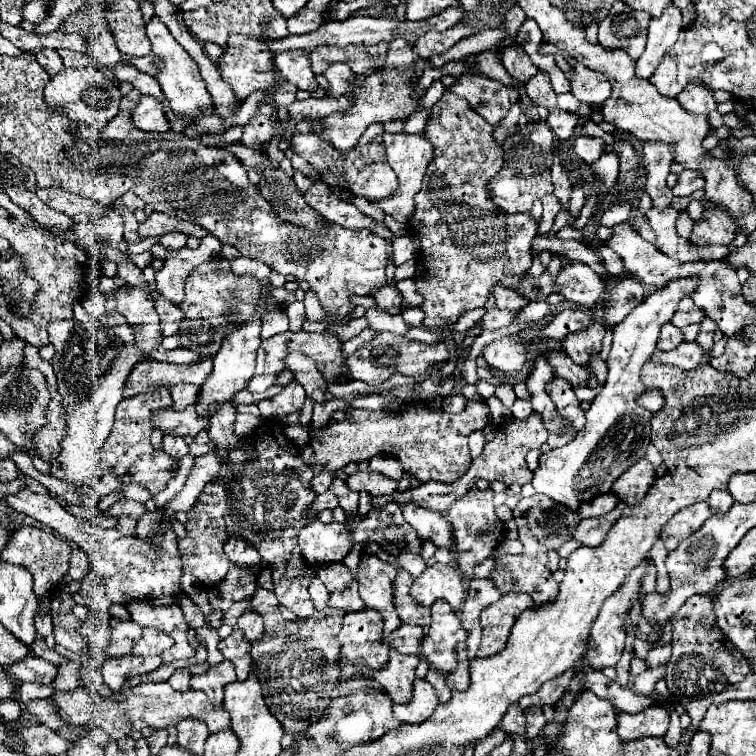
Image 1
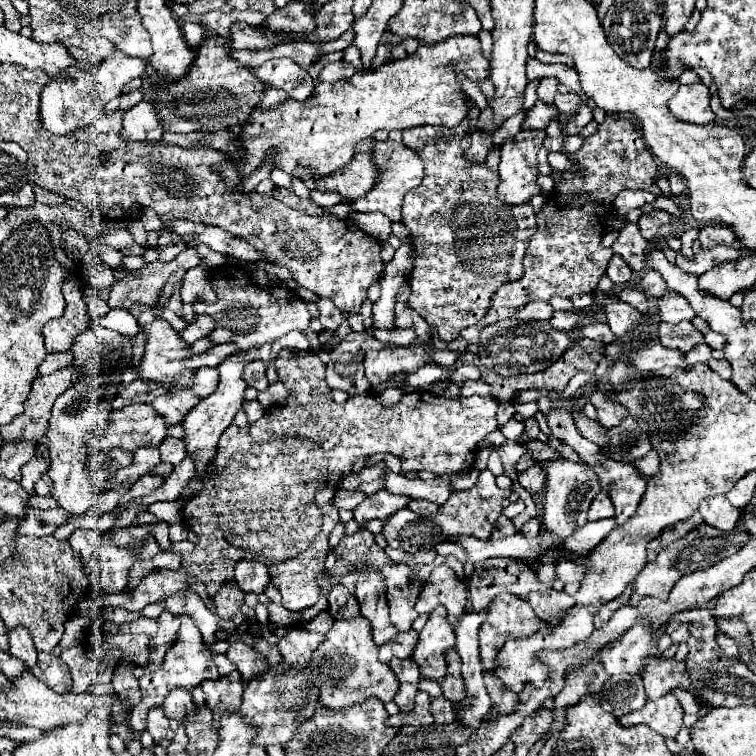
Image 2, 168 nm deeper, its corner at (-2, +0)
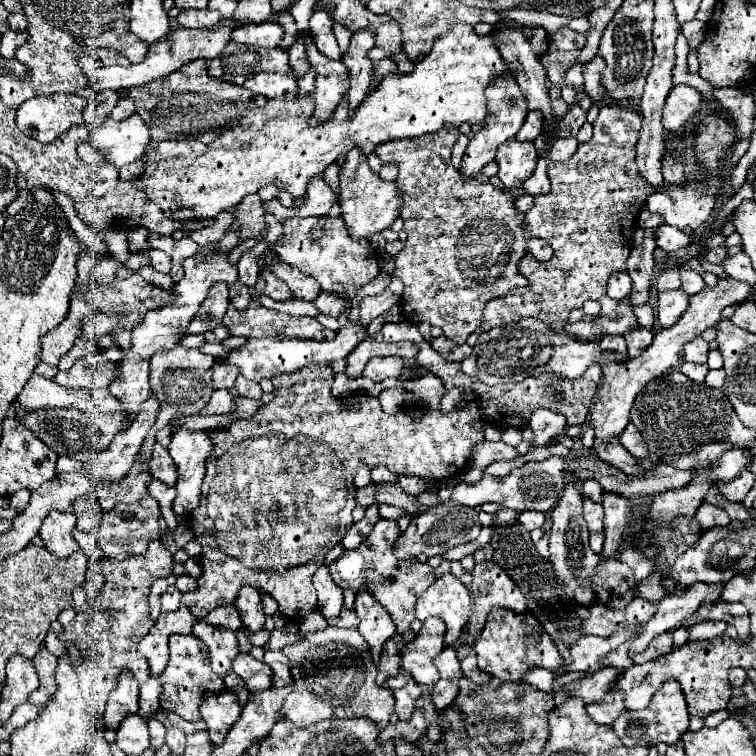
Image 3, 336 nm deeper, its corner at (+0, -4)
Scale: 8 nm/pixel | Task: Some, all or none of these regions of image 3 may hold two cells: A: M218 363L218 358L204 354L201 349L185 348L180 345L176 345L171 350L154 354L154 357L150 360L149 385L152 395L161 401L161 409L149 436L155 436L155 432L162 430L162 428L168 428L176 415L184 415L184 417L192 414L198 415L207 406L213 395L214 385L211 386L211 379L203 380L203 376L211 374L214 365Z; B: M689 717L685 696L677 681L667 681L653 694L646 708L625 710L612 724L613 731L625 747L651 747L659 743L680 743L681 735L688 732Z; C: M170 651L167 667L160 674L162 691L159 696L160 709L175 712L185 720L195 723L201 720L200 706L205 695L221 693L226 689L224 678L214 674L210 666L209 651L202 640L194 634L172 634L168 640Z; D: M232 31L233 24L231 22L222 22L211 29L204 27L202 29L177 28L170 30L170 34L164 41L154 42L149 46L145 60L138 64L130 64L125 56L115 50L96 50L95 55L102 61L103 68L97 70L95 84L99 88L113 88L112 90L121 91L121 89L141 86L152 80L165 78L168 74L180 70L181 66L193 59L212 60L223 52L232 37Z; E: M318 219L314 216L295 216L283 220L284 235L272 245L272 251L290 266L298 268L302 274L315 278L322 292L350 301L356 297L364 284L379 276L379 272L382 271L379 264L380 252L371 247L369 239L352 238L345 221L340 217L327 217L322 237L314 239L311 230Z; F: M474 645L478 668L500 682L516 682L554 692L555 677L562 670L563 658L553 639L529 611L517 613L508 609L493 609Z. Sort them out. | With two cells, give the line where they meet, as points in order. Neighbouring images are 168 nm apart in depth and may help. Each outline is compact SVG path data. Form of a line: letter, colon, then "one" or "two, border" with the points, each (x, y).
A: one
B: one
C: one
D: two, border (103, 65), (117, 64), (130, 65)
E: one
F: two, border (556, 674), (545, 667), (535, 666), (520, 682)

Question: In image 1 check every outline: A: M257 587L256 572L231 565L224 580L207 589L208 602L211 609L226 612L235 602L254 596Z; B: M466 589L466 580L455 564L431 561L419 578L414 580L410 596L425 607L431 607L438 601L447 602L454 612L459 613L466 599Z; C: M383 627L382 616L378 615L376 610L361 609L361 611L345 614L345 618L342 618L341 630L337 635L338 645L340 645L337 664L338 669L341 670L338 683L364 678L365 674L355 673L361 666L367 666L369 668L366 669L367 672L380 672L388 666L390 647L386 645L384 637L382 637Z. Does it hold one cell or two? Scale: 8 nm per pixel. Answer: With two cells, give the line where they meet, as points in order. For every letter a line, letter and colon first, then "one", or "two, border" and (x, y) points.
A: one
B: one
C: one

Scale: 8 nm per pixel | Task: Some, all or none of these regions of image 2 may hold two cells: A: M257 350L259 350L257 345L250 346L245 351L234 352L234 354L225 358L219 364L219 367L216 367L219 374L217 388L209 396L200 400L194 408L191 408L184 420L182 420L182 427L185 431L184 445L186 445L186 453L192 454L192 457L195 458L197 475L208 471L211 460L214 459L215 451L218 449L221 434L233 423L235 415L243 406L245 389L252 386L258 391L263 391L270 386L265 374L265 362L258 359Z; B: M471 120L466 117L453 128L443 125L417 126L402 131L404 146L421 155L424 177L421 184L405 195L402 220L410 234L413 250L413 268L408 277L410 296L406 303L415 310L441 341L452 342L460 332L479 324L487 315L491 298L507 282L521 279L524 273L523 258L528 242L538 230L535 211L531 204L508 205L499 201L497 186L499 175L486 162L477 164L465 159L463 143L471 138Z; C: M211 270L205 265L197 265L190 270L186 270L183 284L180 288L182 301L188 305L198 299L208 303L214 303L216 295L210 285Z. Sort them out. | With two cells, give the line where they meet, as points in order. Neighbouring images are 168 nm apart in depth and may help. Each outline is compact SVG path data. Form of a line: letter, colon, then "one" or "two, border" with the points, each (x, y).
A: two, border (257, 359), (253, 359), (243, 370), (243, 377), (248, 386)
B: one
C: one

